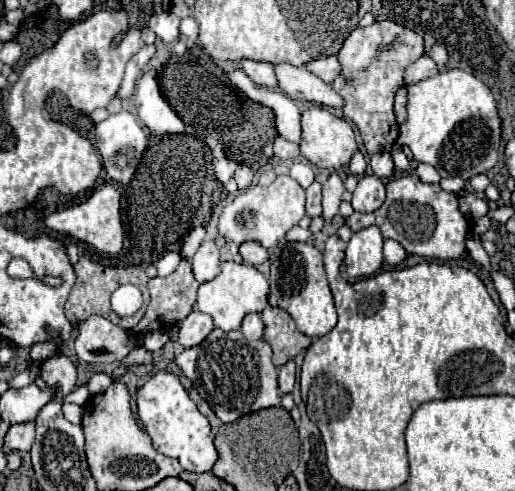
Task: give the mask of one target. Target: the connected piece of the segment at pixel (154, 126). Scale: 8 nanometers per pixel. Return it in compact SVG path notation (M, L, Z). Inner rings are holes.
M146 71L136 85L138 117L154 135L181 134L185 132L182 119L172 111L172 107L164 101L158 89L156 71Z

